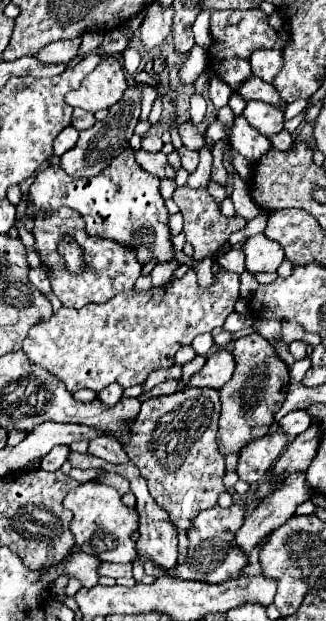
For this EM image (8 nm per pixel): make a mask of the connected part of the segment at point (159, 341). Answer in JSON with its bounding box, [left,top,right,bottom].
[22,269,240,393]

